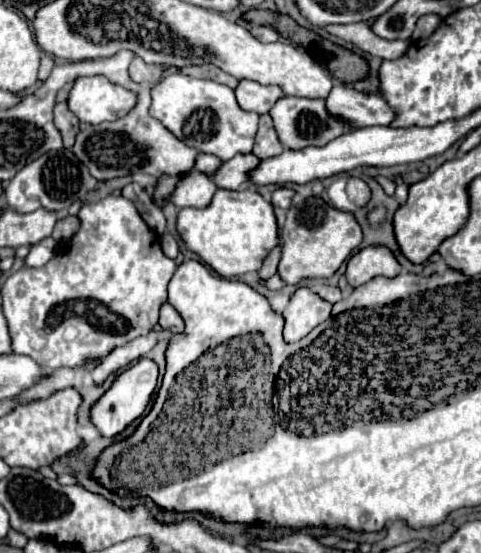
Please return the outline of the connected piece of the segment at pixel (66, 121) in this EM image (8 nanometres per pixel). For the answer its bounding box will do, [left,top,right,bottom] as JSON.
[54,102,78,148]

